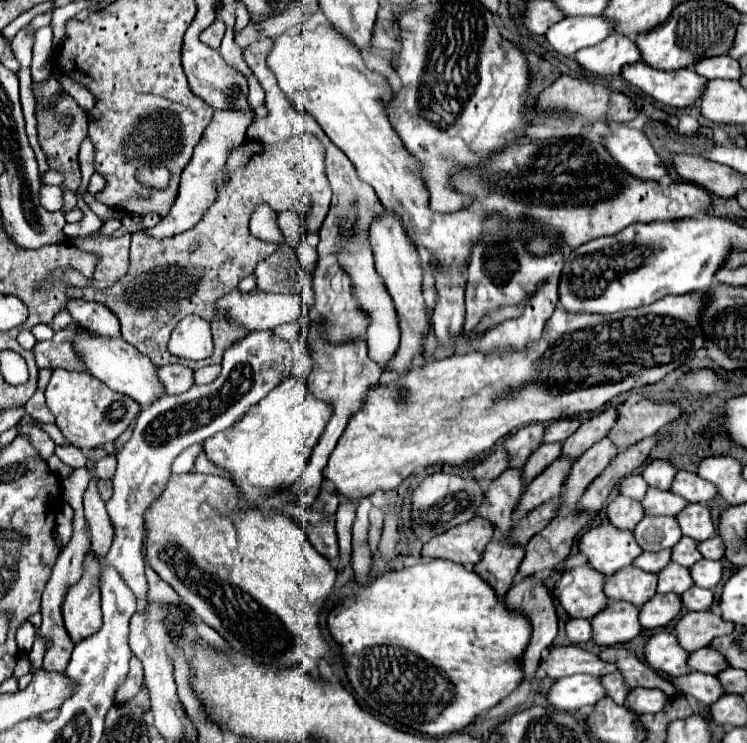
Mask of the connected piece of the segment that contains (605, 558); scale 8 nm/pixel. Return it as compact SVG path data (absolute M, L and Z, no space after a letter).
M601 524L589 528L577 542L581 554L587 556L591 568L603 576L611 576L623 566L629 566L643 550L635 542L633 532Z

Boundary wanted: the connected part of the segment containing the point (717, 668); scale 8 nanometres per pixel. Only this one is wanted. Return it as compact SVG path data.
M701 648L699 652L691 652L689 664L691 664L691 670L713 674L713 676L719 674L723 668L727 668L725 658L719 652L713 652L711 648Z

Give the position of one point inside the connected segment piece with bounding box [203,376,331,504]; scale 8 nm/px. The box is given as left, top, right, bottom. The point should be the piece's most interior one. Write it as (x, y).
(266, 450)

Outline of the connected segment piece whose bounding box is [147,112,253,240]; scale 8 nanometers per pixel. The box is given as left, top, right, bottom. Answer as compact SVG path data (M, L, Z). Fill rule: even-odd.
M215 112L213 114L213 122L207 126L201 142L195 146L191 162L187 164L187 168L181 174L181 186L179 186L175 204L171 206L167 218L163 218L155 228L147 230L147 234L151 238L157 238L157 240L171 238L171 236L177 236L177 234L193 228L199 222L203 212L215 200L217 190L225 182L225 160L227 160L229 152L245 140L245 132L247 132L247 126L251 120L253 120L251 112L235 112L235 114L233 112ZM233 118L235 118L235 122L233 122Z

